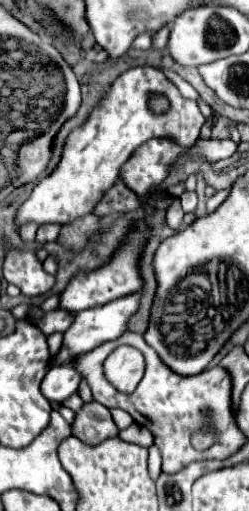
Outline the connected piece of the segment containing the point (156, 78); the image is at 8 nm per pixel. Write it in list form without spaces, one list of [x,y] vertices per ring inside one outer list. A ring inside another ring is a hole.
[[[133,67],[119,75],[115,83],[105,91],[99,107],[91,113],[87,123],[75,129],[63,149],[57,169],[41,179],[31,197],[19,207],[17,223],[35,221],[37,225],[59,223],[67,225],[75,217],[91,213],[103,193],[119,179],[121,165],[131,153],[155,137],[169,137],[183,147],[193,145],[199,139],[199,129],[205,123],[195,101],[179,95],[179,89],[155,67]],[[151,95],[163,95],[169,101],[169,109],[161,115],[151,111]]]

